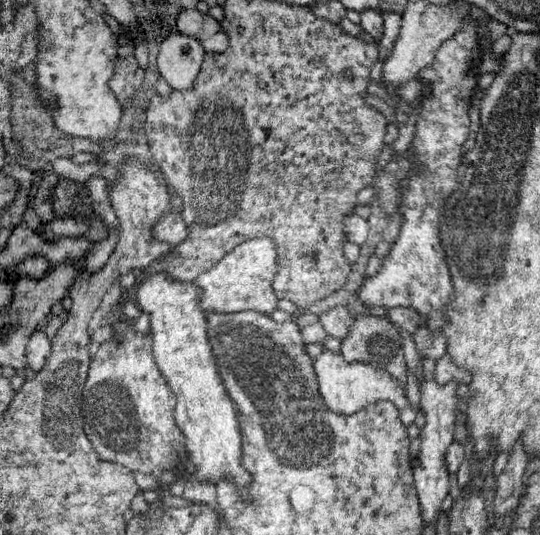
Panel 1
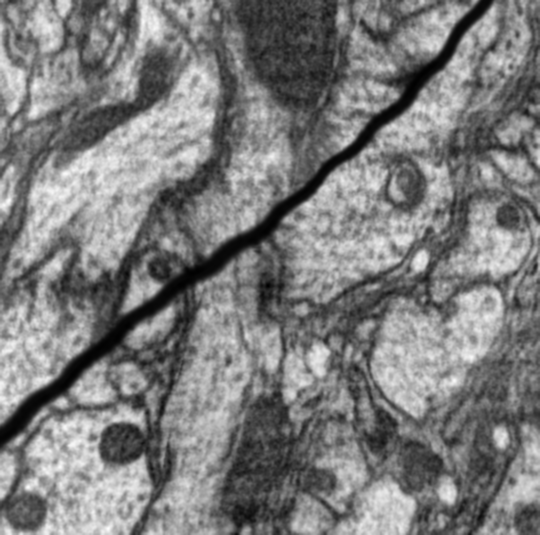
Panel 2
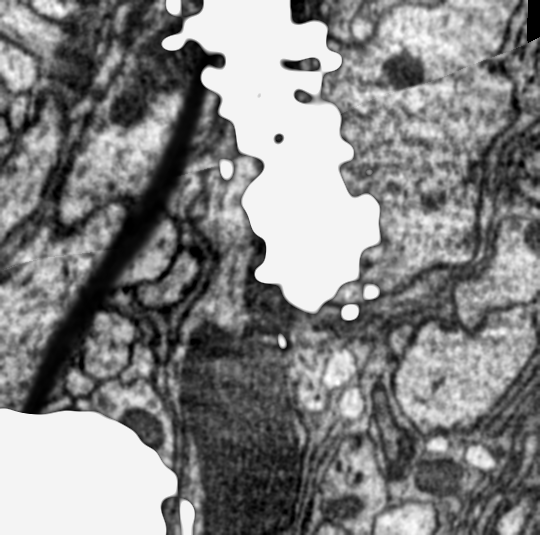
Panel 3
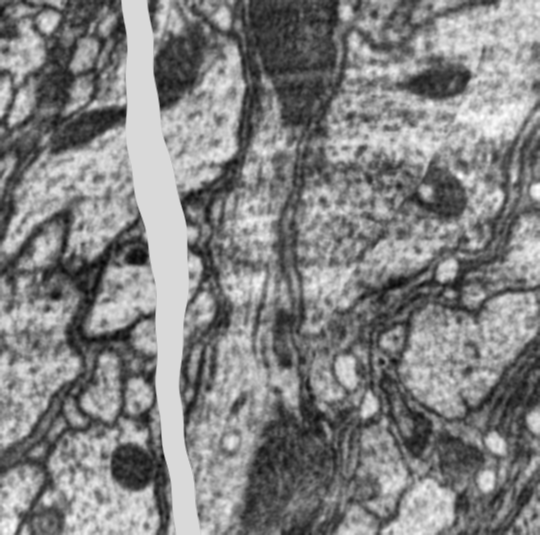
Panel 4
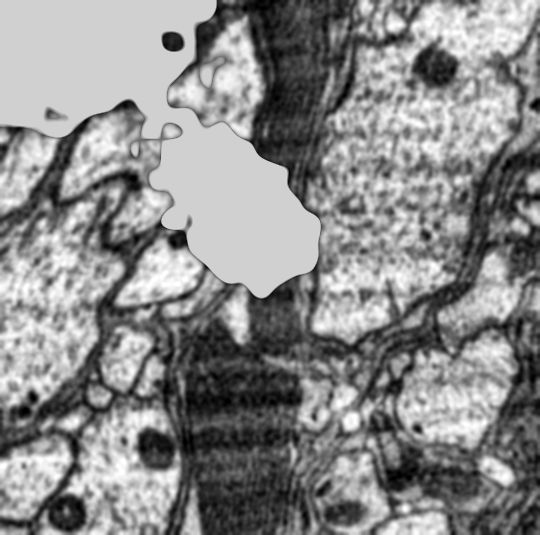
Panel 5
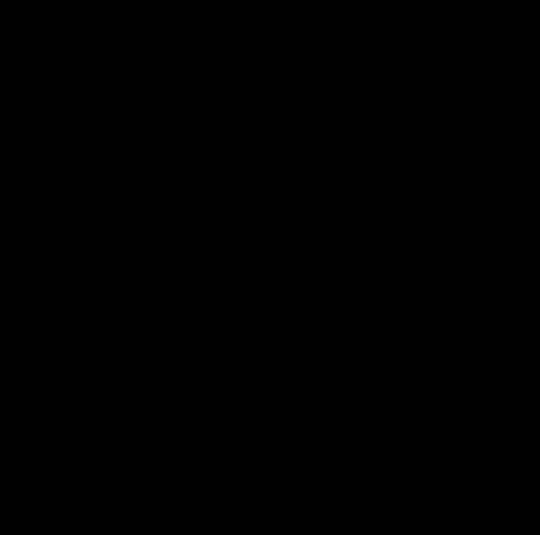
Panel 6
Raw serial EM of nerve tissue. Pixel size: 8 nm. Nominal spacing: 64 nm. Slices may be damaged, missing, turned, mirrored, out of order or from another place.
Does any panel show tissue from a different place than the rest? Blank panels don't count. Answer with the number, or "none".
1

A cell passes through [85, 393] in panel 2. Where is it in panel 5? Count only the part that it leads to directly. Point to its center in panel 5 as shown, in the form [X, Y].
[121, 361]

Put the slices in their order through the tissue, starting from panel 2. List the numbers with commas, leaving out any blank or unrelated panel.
2, 4, 3, 5

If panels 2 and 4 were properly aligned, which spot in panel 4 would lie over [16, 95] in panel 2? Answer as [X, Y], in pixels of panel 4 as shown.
[1, 102]

